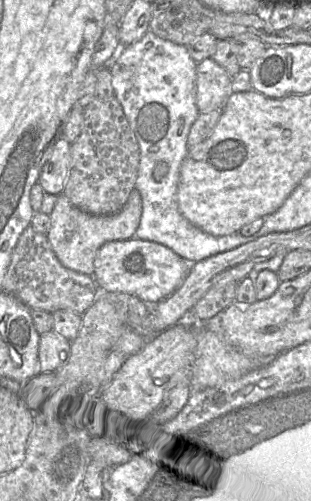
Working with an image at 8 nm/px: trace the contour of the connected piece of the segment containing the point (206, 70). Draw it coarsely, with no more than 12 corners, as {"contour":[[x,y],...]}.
{"contour":[[212,58],[197,63],[201,113],[223,110],[232,78]]}

